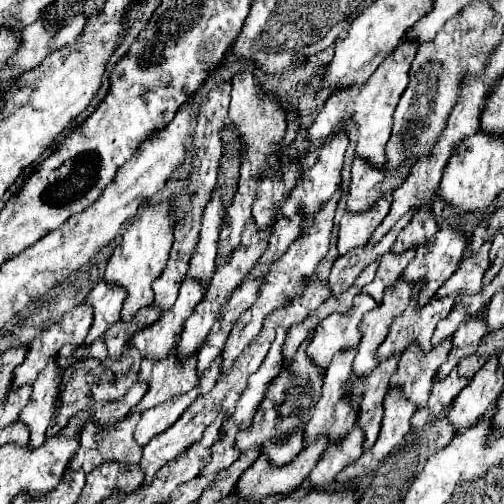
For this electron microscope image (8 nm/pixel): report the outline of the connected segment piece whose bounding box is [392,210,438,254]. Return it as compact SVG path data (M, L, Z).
M422 210L418 214L414 214L414 218L410 220L410 224L398 234L394 246L392 246L392 252L394 254L402 254L410 248L418 248L422 246L424 242L430 242L434 240L434 234L438 232L438 224L434 220L434 214L432 210Z

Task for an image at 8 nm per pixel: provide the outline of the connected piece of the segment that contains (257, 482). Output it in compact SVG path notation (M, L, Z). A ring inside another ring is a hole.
M322 436L322 438L318 438L312 446L304 448L304 450L292 460L292 464L286 464L286 466L282 466L282 468L272 468L270 462L268 462L268 458L266 458L266 456L260 456L260 458L242 474L242 478L240 478L238 484L236 484L236 490L238 490L240 498L246 498L246 500L264 500L264 498L270 498L270 496L278 496L278 494L284 496L284 494L296 492L296 490L300 488L300 484L308 478L310 470L318 464L320 456L324 454L324 448L328 448L328 440Z

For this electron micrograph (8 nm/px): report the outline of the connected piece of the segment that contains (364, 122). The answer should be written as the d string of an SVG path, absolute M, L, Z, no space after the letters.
M400 44L378 66L378 70L370 76L370 80L364 86L352 86L352 88L344 88L344 90L332 94L306 134L308 146L312 146L316 140L324 140L324 138L332 136L342 124L346 124L350 120L358 128L356 156L364 156L364 160L368 160L374 168L382 168L384 160L386 160L384 144L388 142L390 130L392 130L392 114L396 110L396 104L398 104L402 92L408 86L408 70L416 56L416 48L418 48L416 44Z

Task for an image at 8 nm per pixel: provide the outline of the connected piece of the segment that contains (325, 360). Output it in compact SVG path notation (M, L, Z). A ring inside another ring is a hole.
M358 294L348 314L332 314L320 322L320 326L316 328L316 336L306 348L308 358L314 360L320 372L326 372L336 352L342 352L344 348L356 348L356 344L360 342L360 320L372 308L376 308L374 298Z

